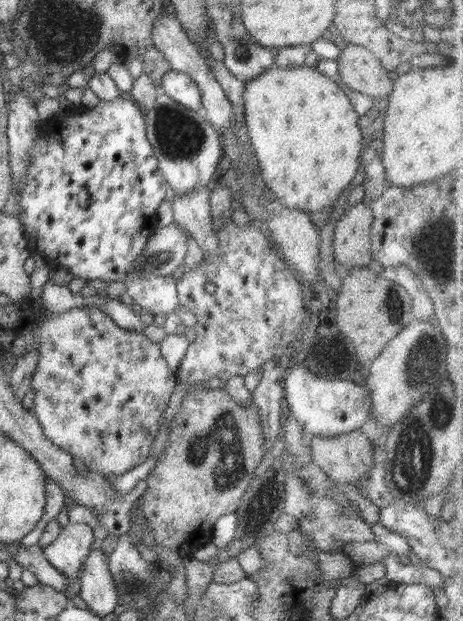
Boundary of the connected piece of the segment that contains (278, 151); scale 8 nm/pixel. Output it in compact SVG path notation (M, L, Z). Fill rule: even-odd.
M274 64L258 77L245 82L243 96L245 122L261 168L262 183L289 210L299 208L310 215L331 207L357 174L363 146L359 116L344 90L333 79L306 64L298 67Z

